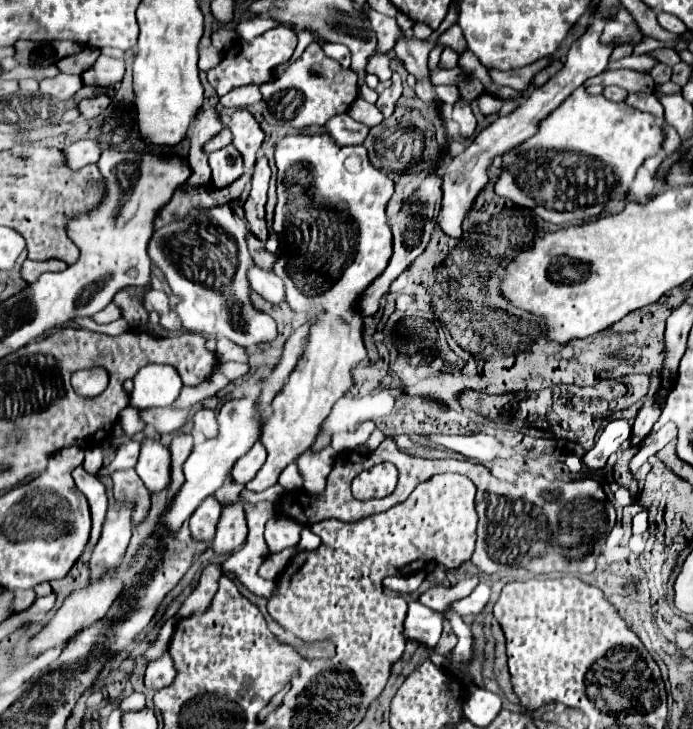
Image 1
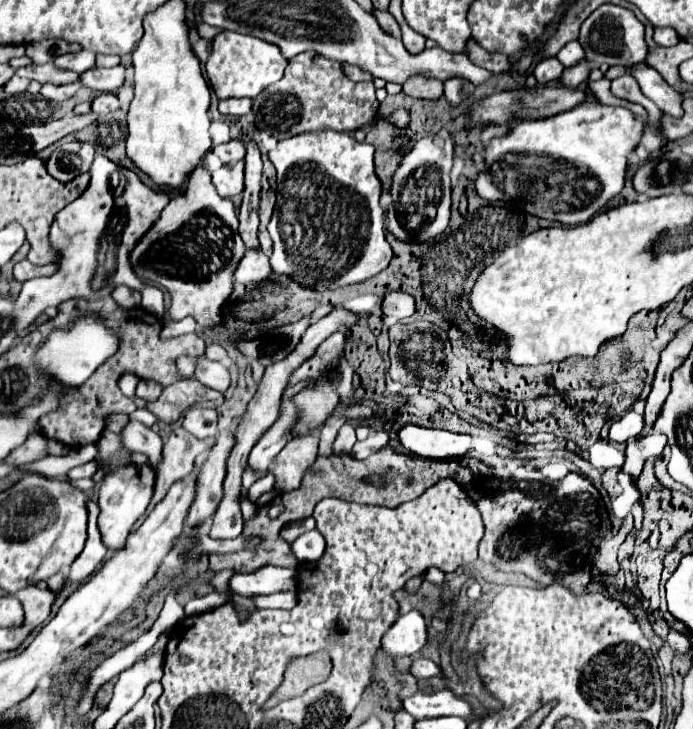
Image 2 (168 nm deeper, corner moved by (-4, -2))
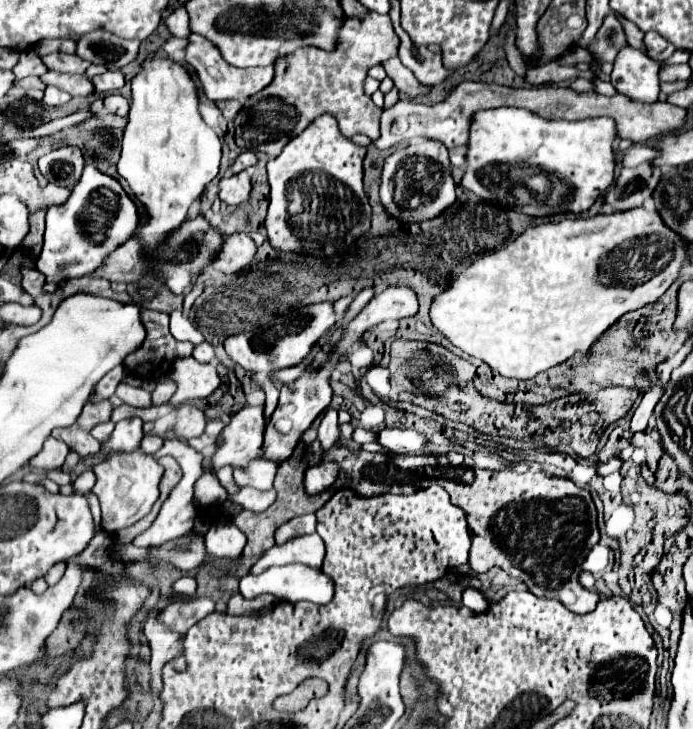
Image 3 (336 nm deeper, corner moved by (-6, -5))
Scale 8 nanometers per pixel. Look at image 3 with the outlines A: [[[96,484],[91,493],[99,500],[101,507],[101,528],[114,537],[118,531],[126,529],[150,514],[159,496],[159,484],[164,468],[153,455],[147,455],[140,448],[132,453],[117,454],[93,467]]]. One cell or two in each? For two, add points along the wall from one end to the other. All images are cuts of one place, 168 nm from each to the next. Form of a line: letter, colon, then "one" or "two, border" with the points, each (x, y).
A: one

